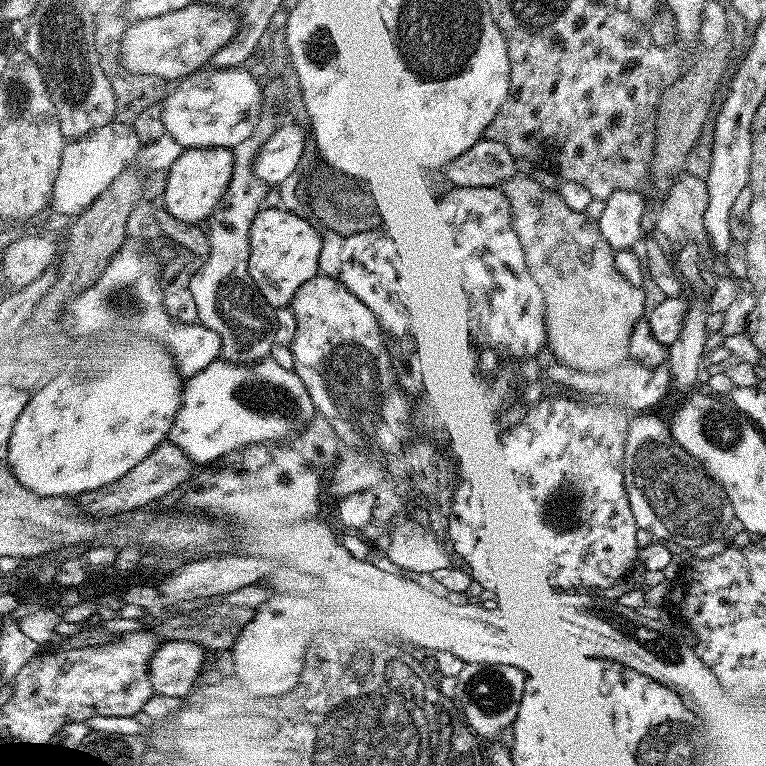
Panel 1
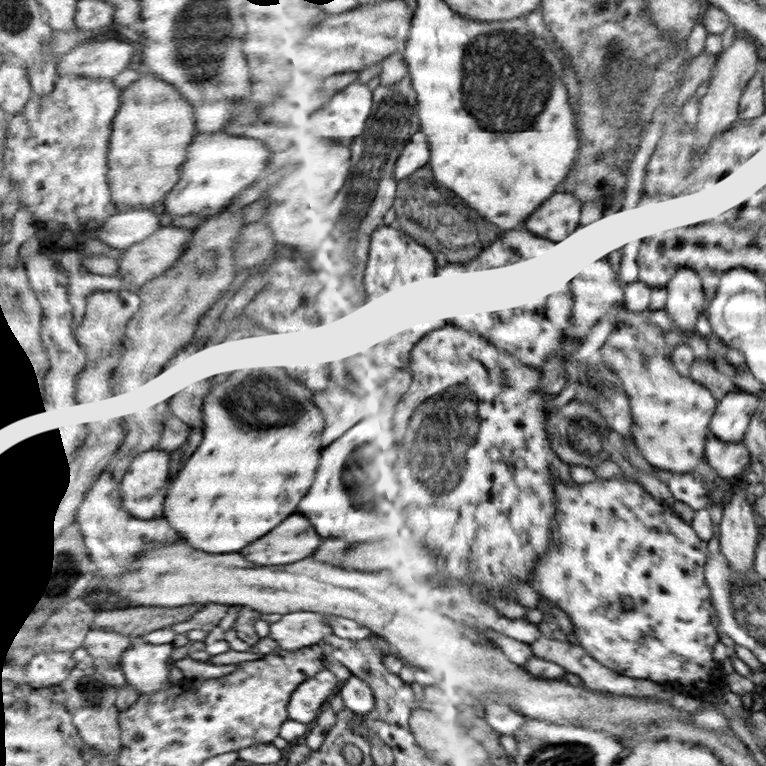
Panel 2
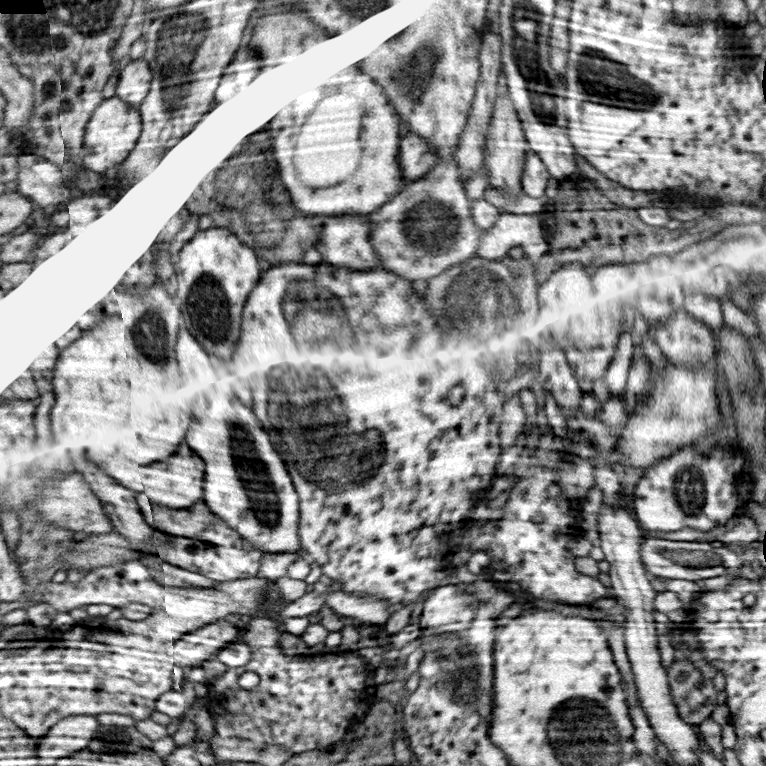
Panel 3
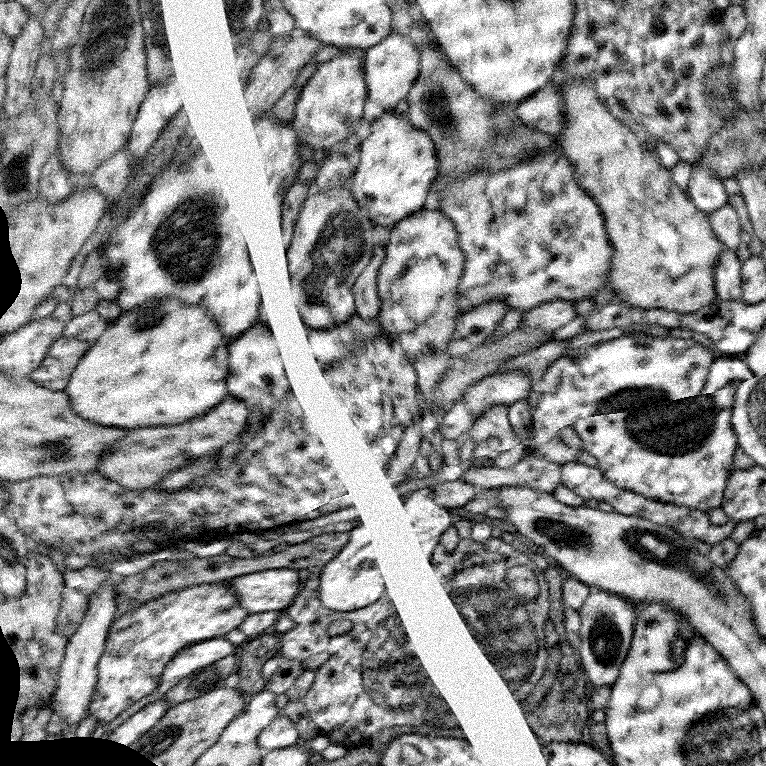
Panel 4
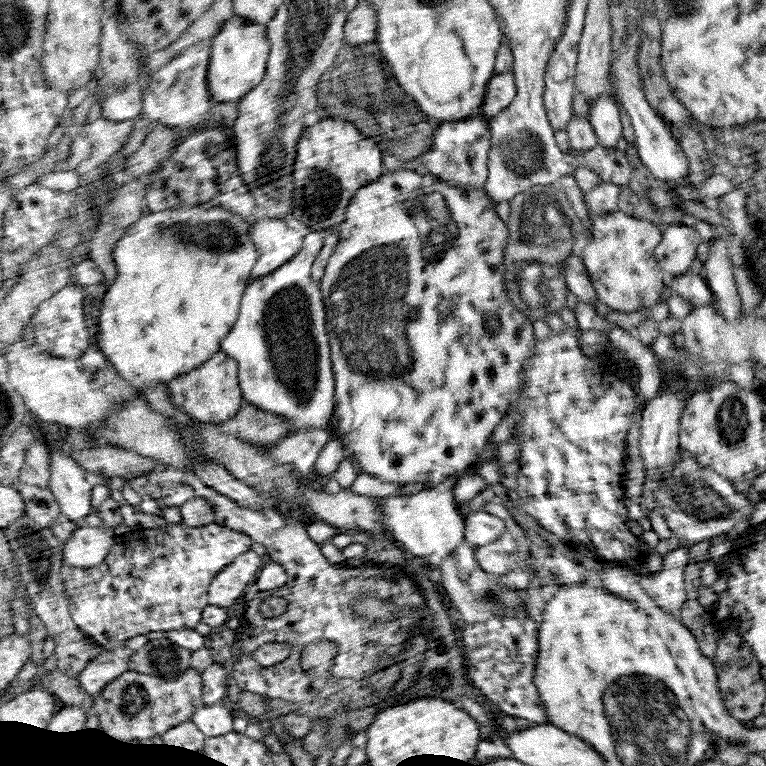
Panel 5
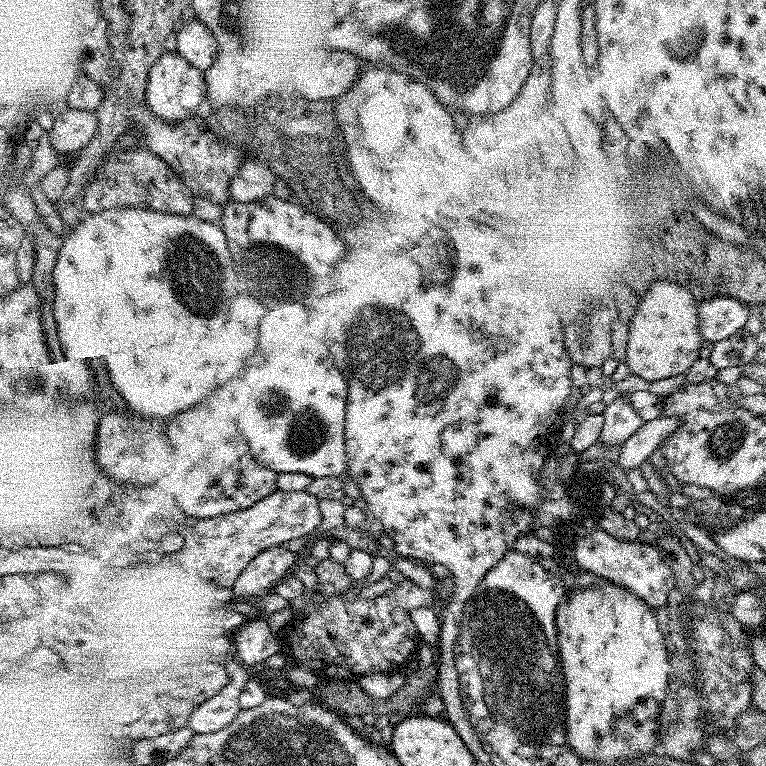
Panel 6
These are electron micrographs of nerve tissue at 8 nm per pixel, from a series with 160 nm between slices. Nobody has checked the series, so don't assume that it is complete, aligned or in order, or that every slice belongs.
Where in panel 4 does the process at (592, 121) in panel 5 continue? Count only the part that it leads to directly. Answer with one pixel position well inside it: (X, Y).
(707, 191)

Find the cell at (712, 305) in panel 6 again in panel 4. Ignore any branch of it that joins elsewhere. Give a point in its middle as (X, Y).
(756, 288)

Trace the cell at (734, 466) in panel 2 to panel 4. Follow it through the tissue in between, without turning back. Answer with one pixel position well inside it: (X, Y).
(728, 270)

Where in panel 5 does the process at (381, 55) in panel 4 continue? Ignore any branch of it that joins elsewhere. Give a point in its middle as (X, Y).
(362, 27)

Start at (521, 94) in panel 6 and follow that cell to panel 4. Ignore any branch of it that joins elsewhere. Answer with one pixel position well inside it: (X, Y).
(546, 110)

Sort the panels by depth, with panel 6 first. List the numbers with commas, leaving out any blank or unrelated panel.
6, 3, 5, 2, 1, 4

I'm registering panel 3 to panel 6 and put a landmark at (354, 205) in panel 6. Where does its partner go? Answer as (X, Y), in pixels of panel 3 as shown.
(276, 223)

